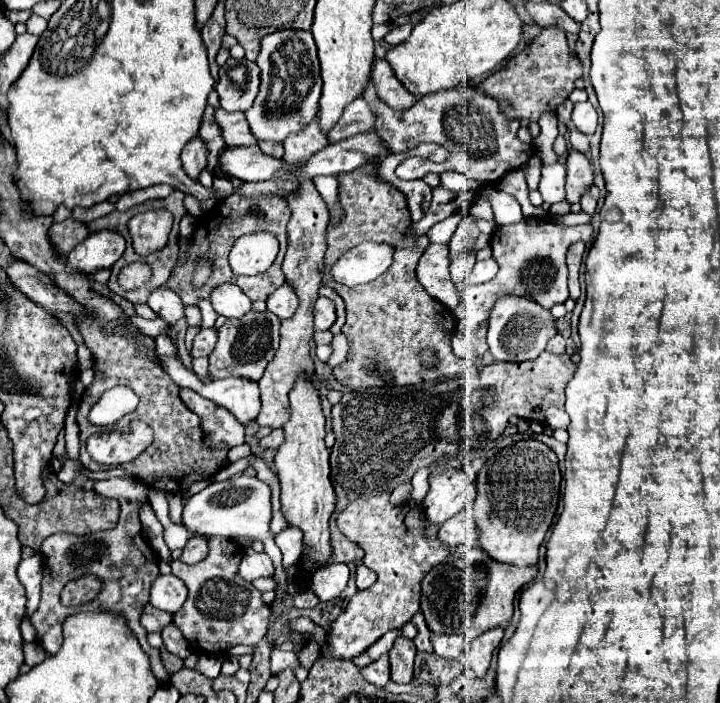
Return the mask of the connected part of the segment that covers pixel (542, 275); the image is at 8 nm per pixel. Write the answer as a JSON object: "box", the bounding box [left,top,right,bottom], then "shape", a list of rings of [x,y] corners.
{"box":[456,219,592,335],"shape":[[[522,219],[514,225],[502,225],[494,231],[490,239],[492,255],[500,265],[498,275],[482,285],[476,285],[460,295],[460,307],[456,309],[458,333],[474,335],[478,327],[488,321],[494,303],[500,297],[514,295],[526,297],[544,305],[544,309],[552,309],[556,303],[564,303],[568,299],[568,269],[566,269],[566,251],[576,241],[590,241],[592,225],[576,225],[566,227],[552,219]]]}

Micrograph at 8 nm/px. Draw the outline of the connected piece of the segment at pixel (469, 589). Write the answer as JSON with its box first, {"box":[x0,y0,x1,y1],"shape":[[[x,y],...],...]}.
{"box":[422,549,538,641],"shape":[[[472,549],[462,557],[454,551],[448,555],[448,563],[434,567],[422,581],[422,613],[430,631],[434,633],[460,633],[468,641],[480,633],[500,625],[504,627],[512,619],[514,597],[520,587],[534,581],[538,567],[518,567],[492,559],[482,549]]]}

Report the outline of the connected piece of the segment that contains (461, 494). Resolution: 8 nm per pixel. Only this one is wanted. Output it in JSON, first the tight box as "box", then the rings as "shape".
{"box":[422,469,476,525],"shape":[[[448,469],[430,477],[430,489],[422,505],[428,521],[442,525],[458,511],[464,511],[466,503],[474,501],[474,495],[476,485],[466,473],[462,469]]]}

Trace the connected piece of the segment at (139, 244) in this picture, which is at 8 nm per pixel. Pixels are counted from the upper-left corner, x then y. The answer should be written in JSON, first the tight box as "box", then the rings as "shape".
{"box":[128,209,172,255],"shape":[[[166,209],[148,211],[128,221],[132,245],[138,255],[150,255],[166,247],[172,229],[172,215]]]}

